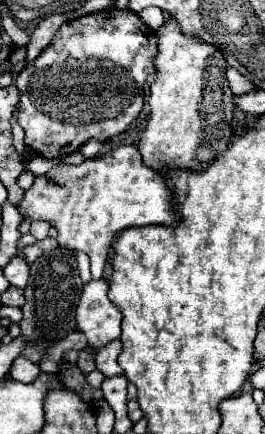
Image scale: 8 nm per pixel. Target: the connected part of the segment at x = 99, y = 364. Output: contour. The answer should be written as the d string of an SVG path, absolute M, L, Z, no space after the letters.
M118 339L110 341L108 345L96 349L96 355L94 355L94 363L96 363L96 369L102 371L106 377L114 377L114 375L122 375L122 367L118 365L116 357L118 353L122 351L122 345Z

